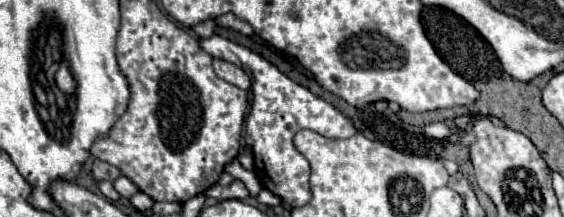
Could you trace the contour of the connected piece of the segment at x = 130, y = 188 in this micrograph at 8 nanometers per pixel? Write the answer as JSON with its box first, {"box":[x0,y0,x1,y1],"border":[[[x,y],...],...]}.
{"box":[113,177,137,199],"border":[[[119,177],[119,179],[113,183],[113,187],[115,187],[115,191],[117,191],[121,197],[127,197],[127,199],[137,193],[137,187],[135,187],[127,177]]]}

